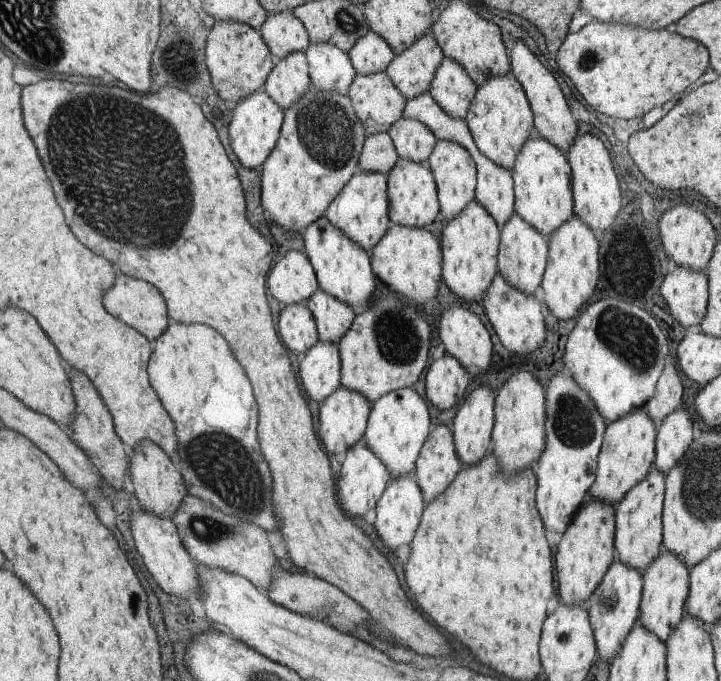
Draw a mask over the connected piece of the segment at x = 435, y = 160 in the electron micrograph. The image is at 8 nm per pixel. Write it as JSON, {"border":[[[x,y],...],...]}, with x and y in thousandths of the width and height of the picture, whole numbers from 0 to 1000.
{"border":[[[606,206],[603,220],[592,235],[605,260],[605,273],[609,273],[610,314],[616,317],[616,329],[627,325],[660,294],[659,279],[663,267],[663,250],[659,244],[659,233],[645,216],[624,207]]]}

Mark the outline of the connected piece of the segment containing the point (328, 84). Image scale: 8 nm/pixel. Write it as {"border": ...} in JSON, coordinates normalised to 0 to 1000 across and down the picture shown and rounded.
{"border":[[[438,63],[422,78],[430,93],[431,120],[440,131],[484,138],[497,106],[481,75],[458,63]]]}

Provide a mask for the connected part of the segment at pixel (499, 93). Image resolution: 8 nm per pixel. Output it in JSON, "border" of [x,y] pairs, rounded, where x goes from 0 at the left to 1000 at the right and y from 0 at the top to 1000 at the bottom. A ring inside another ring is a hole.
{"border":[[[710,110],[682,113],[662,128],[659,147],[645,178],[653,189],[664,220],[682,238],[709,253],[714,247],[717,228],[727,211],[742,195],[741,163],[720,116]]]}

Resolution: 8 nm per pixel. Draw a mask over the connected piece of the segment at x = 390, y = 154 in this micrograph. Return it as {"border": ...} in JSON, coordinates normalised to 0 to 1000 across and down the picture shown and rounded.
{"border":[[[526,194],[510,201],[499,231],[501,253],[540,257],[552,238],[552,222],[540,194]]]}

